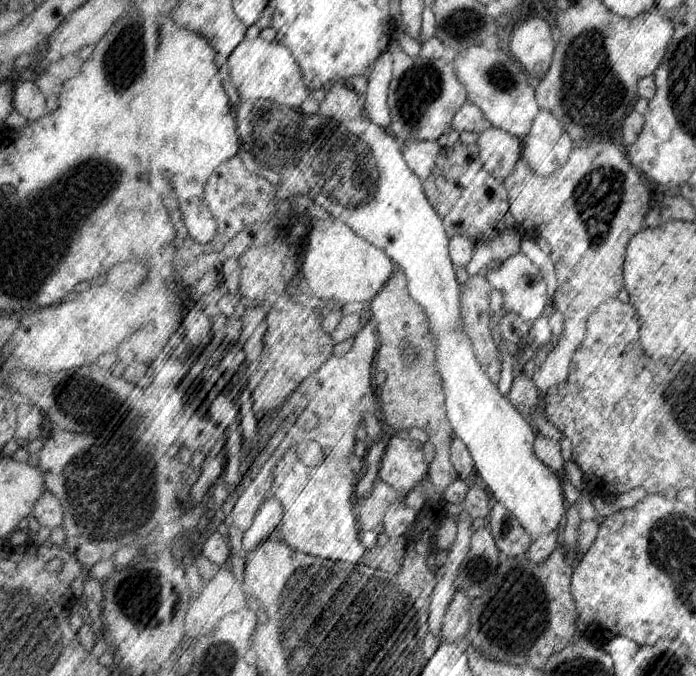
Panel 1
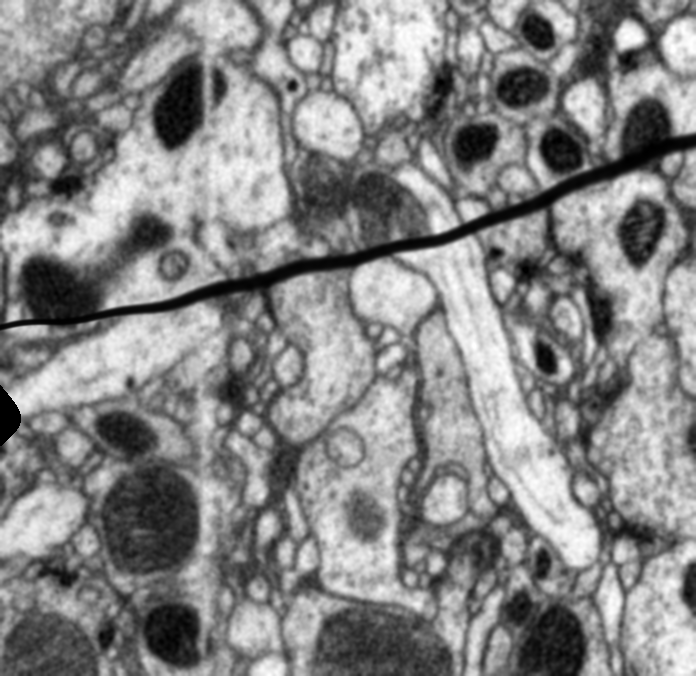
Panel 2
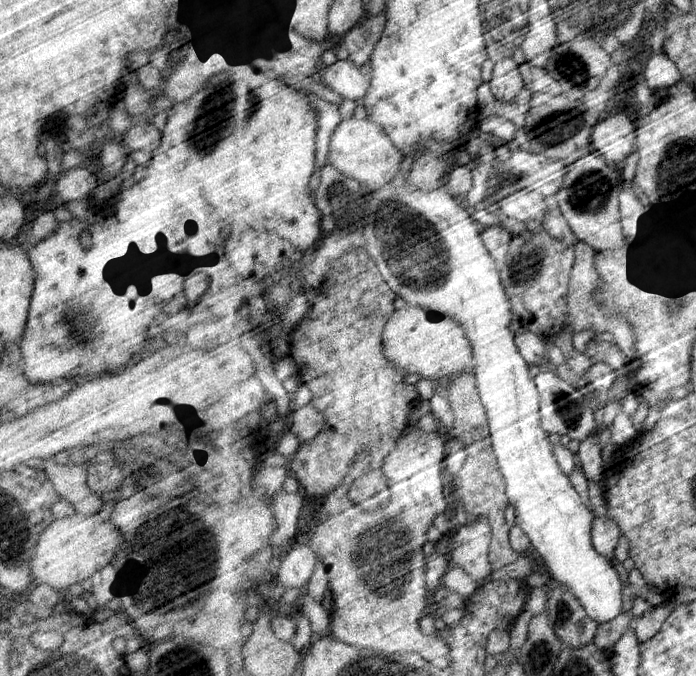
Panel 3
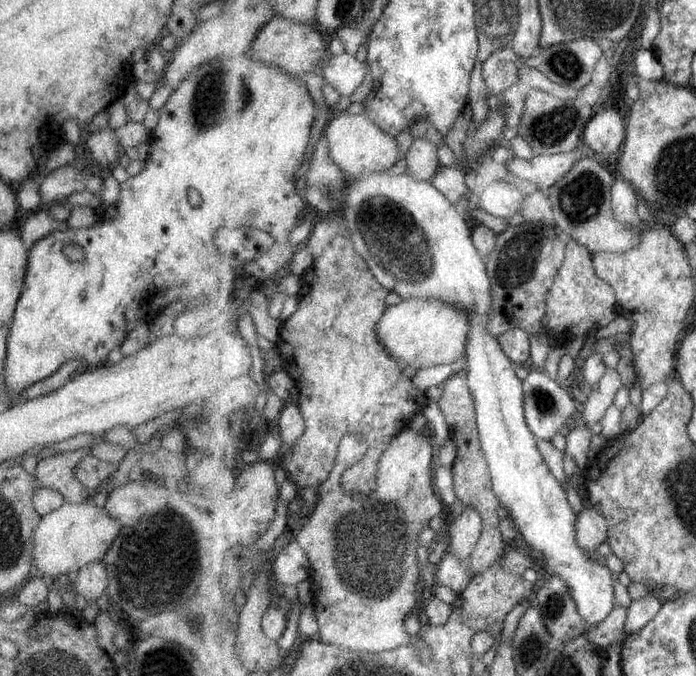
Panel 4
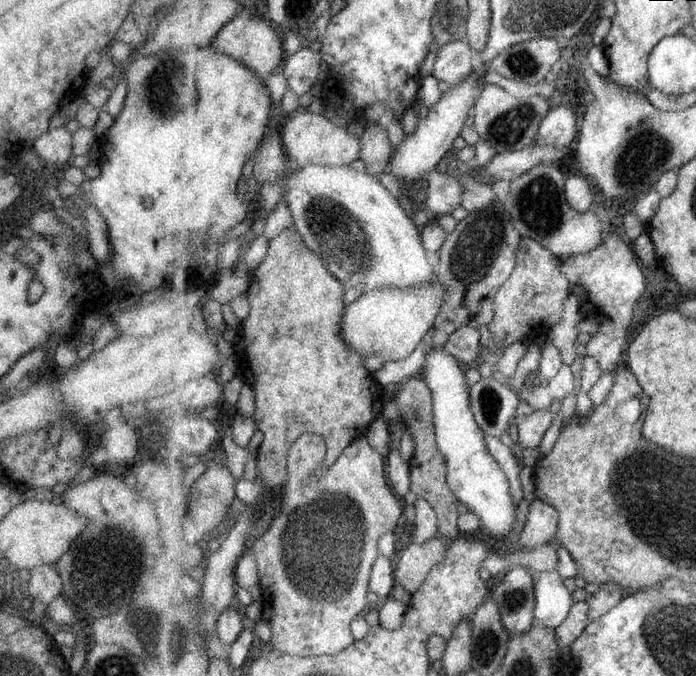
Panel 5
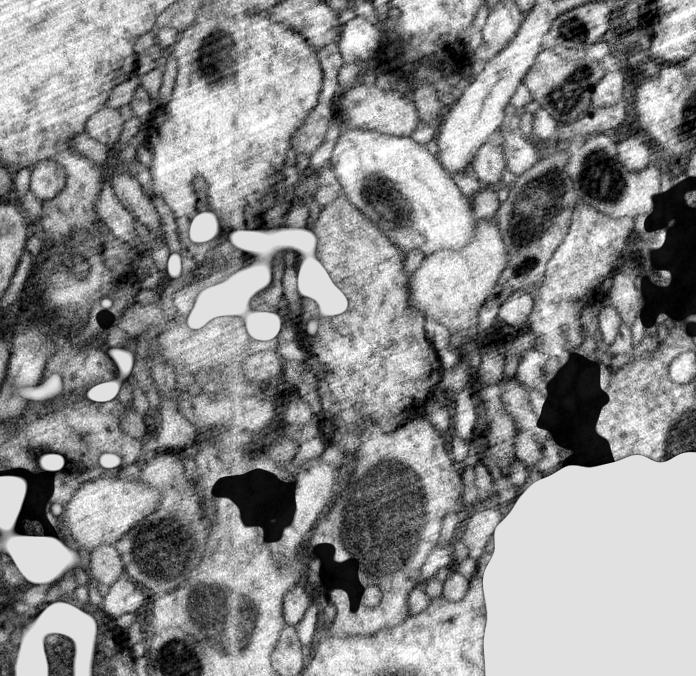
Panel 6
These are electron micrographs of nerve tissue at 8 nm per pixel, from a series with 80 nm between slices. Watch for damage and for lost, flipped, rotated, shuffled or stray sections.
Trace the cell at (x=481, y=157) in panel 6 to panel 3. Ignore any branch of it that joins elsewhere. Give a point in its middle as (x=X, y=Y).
(x=523, y=206)

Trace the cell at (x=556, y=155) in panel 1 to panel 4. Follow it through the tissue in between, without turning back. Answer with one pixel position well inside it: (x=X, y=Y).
(x=624, y=196)

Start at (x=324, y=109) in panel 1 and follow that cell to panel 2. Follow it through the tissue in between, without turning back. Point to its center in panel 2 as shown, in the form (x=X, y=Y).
(x=393, y=150)

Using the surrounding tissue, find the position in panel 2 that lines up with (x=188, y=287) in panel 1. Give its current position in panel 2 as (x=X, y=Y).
(x=230, y=312)

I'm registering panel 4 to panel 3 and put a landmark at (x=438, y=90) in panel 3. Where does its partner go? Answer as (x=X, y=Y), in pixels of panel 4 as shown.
(x=431, y=88)

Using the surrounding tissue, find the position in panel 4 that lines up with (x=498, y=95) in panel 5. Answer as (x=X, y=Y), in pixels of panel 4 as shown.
(x=544, y=95)

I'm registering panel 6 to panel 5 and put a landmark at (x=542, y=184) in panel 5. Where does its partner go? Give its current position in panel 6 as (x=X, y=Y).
(x=595, y=151)

